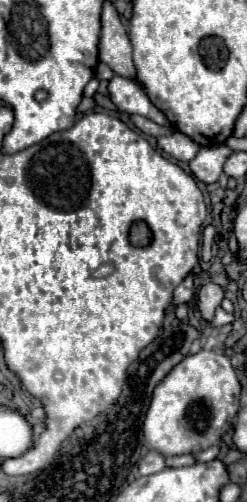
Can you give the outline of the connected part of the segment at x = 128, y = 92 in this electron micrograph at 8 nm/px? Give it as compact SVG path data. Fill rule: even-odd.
M114 74L114 78L108 82L108 92L110 92L110 98L112 102L128 112L128 114L140 114L140 116L146 116L150 118L152 122L164 126L164 120L166 116L148 100L148 96L144 94L144 90L134 82L134 80L128 80L124 76L118 76Z

